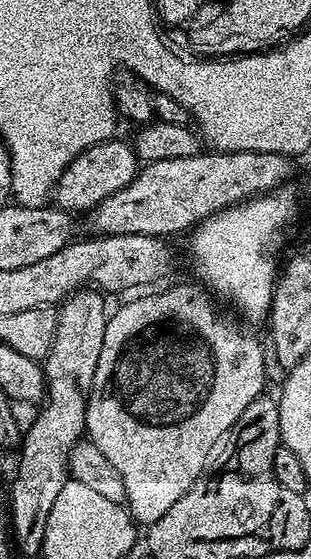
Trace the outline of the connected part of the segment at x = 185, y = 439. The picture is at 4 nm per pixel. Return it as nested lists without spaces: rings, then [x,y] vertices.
[[[191,284],[192,285],[176,285],[173,289],[162,290],[161,293],[152,293],[156,291],[148,291],[143,295],[133,296],[136,297],[133,301],[126,302],[117,313],[113,312],[111,316],[109,316],[108,322],[106,323],[106,339],[102,339],[102,355],[98,355],[98,371],[94,371],[94,383],[92,384],[90,395],[88,396],[88,410],[86,411],[86,423],[84,424],[87,440],[92,441],[94,447],[98,447],[98,451],[102,451],[102,455],[106,455],[106,459],[110,459],[110,463],[114,463],[114,467],[118,470],[118,475],[122,475],[122,483],[126,483],[126,495],[128,496],[126,508],[128,512],[132,514],[133,518],[144,527],[154,524],[158,519],[162,519],[162,515],[166,515],[166,511],[170,511],[170,507],[174,507],[174,503],[178,503],[178,499],[182,499],[182,495],[186,495],[186,491],[190,491],[190,487],[193,483],[200,478],[200,472],[202,472],[204,466],[207,465],[208,458],[212,456],[212,448],[226,436],[232,424],[238,419],[238,415],[242,415],[242,411],[246,411],[246,407],[250,407],[252,400],[265,392],[263,347],[260,346],[246,330],[239,329],[234,322],[227,321],[218,310],[212,309],[211,303],[208,302],[209,294],[205,292],[199,284]]]

